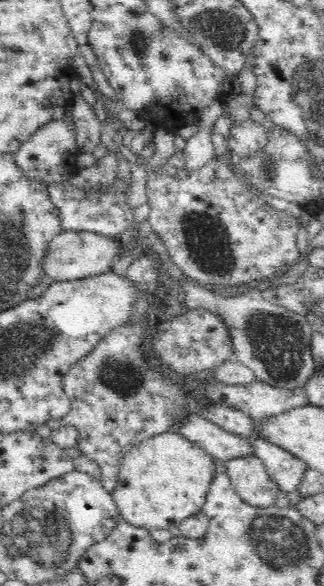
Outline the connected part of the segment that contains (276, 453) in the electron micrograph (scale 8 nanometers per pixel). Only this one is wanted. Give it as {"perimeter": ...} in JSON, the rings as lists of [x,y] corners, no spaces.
{"perimeter":[[[254,437],[253,447],[255,456],[264,462],[269,477],[277,484],[282,495],[295,492],[299,488],[308,469],[301,459],[271,444],[265,438]]]}

